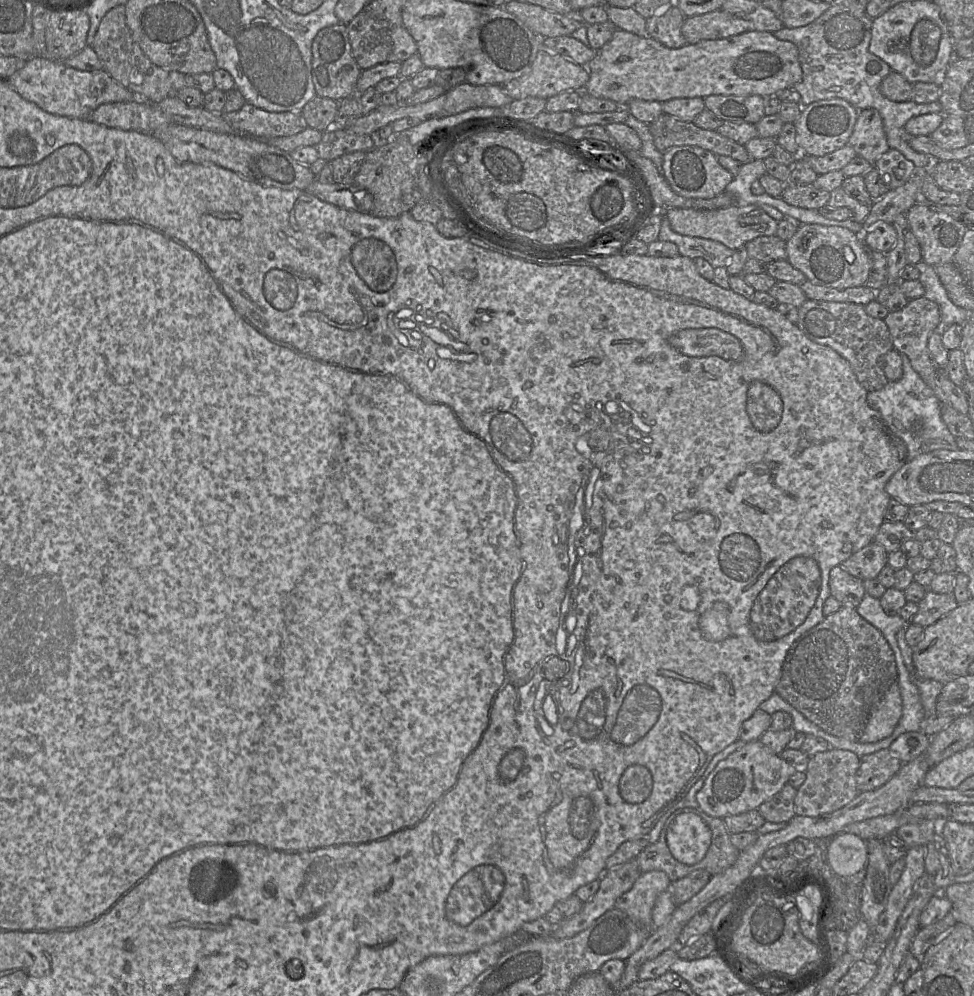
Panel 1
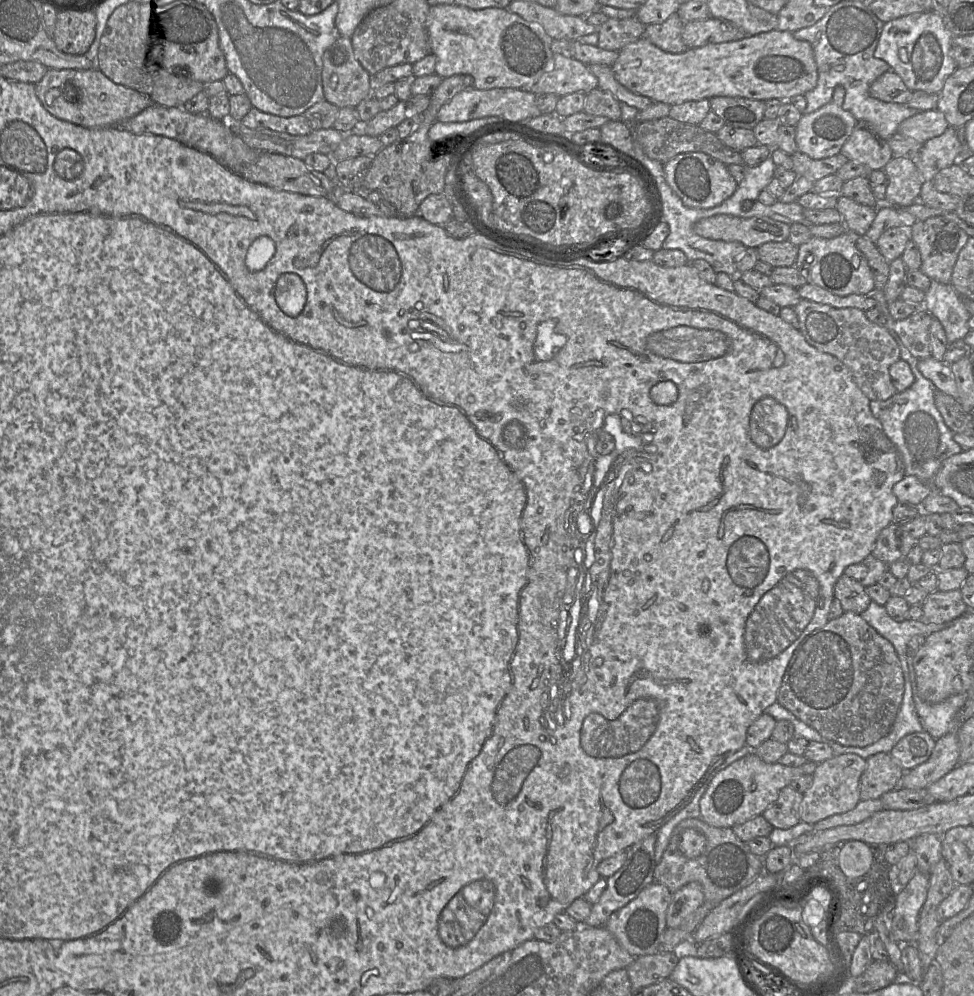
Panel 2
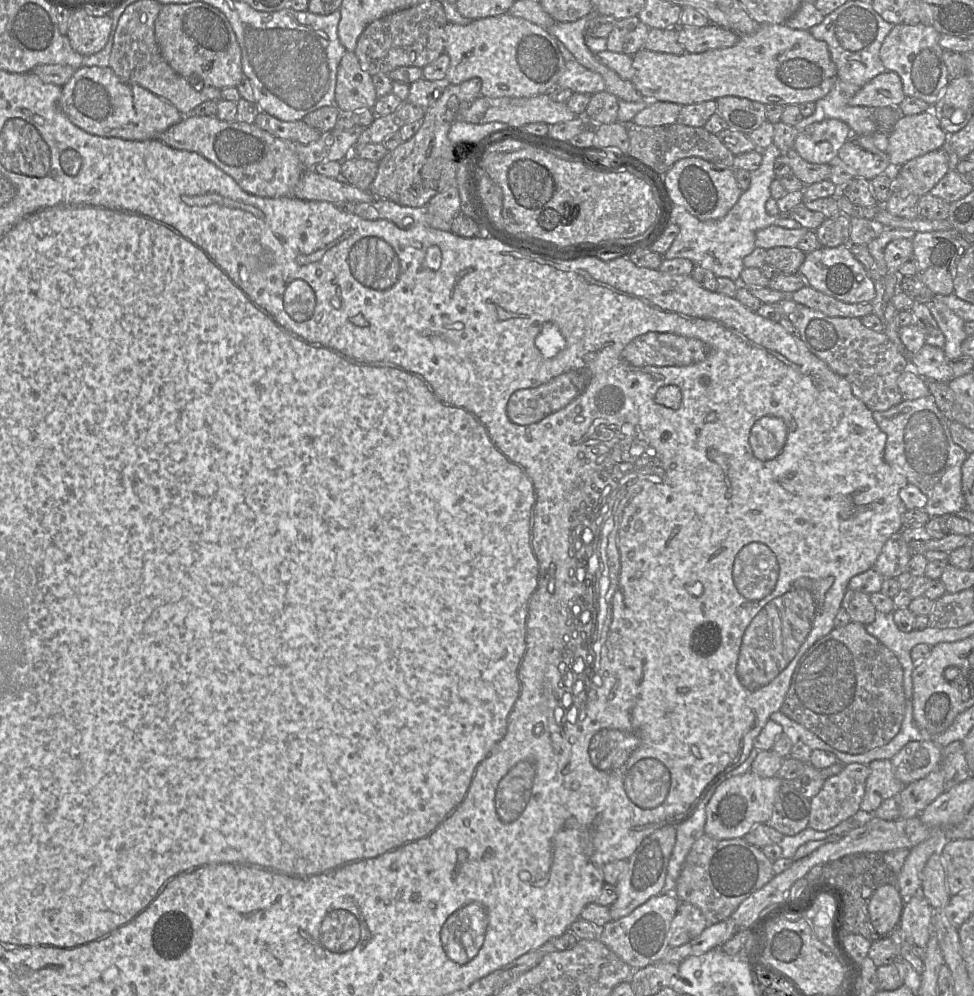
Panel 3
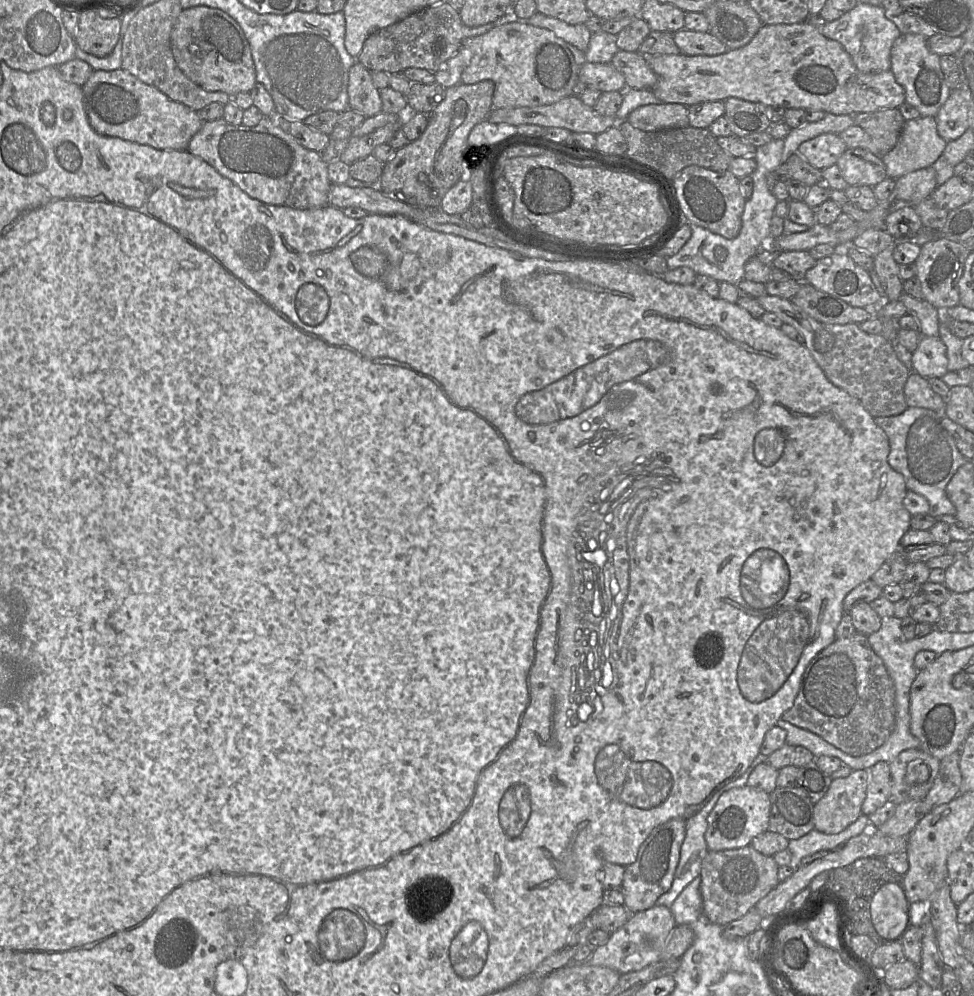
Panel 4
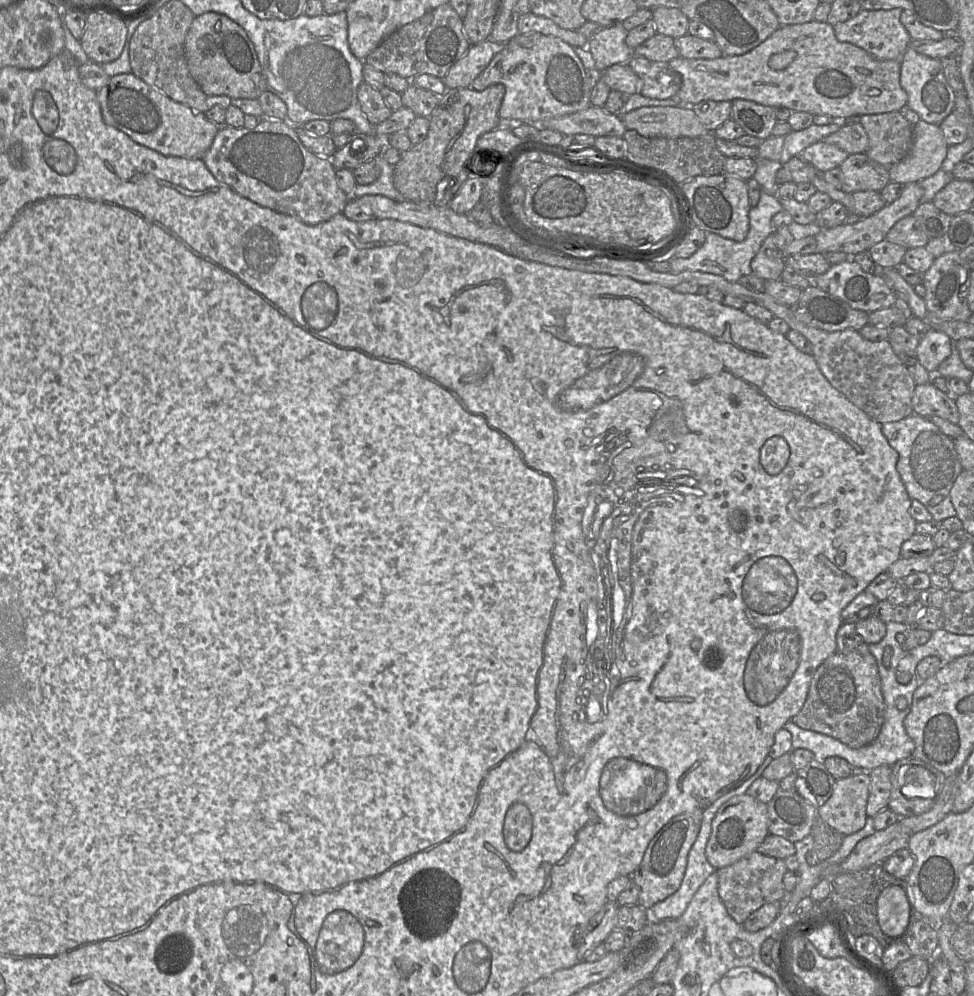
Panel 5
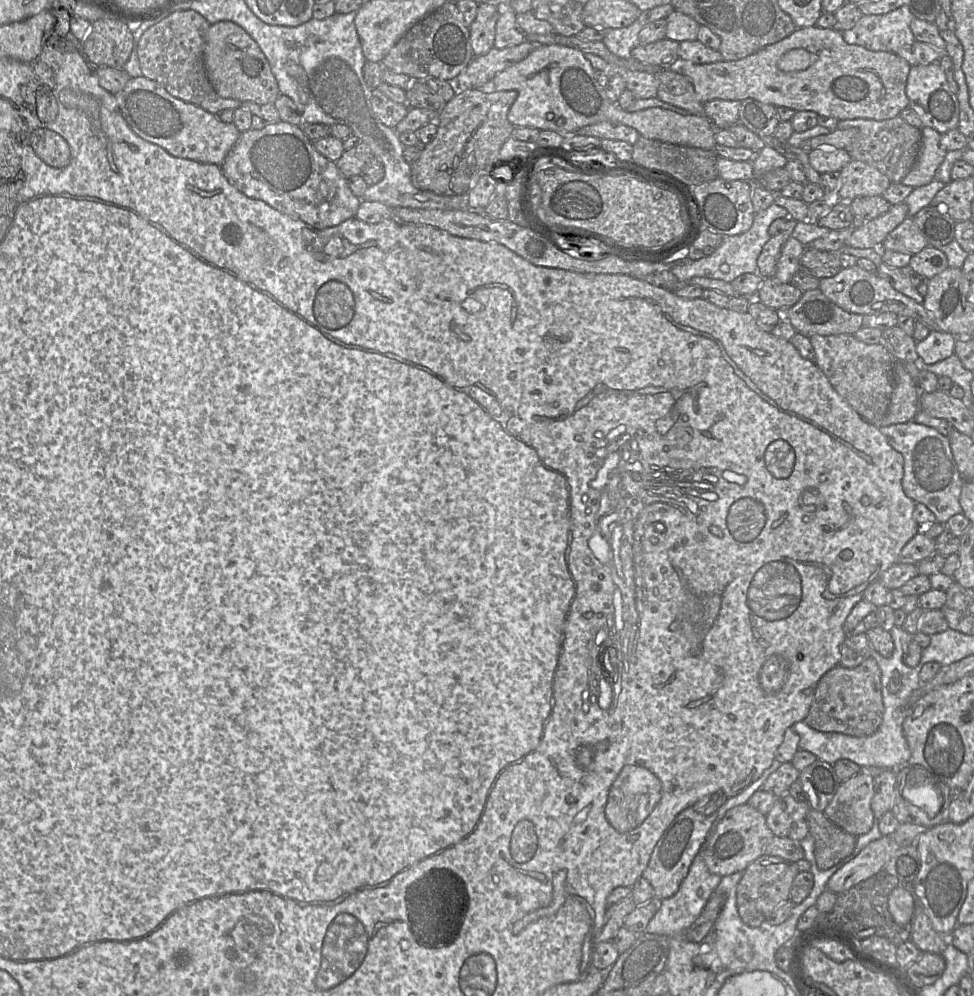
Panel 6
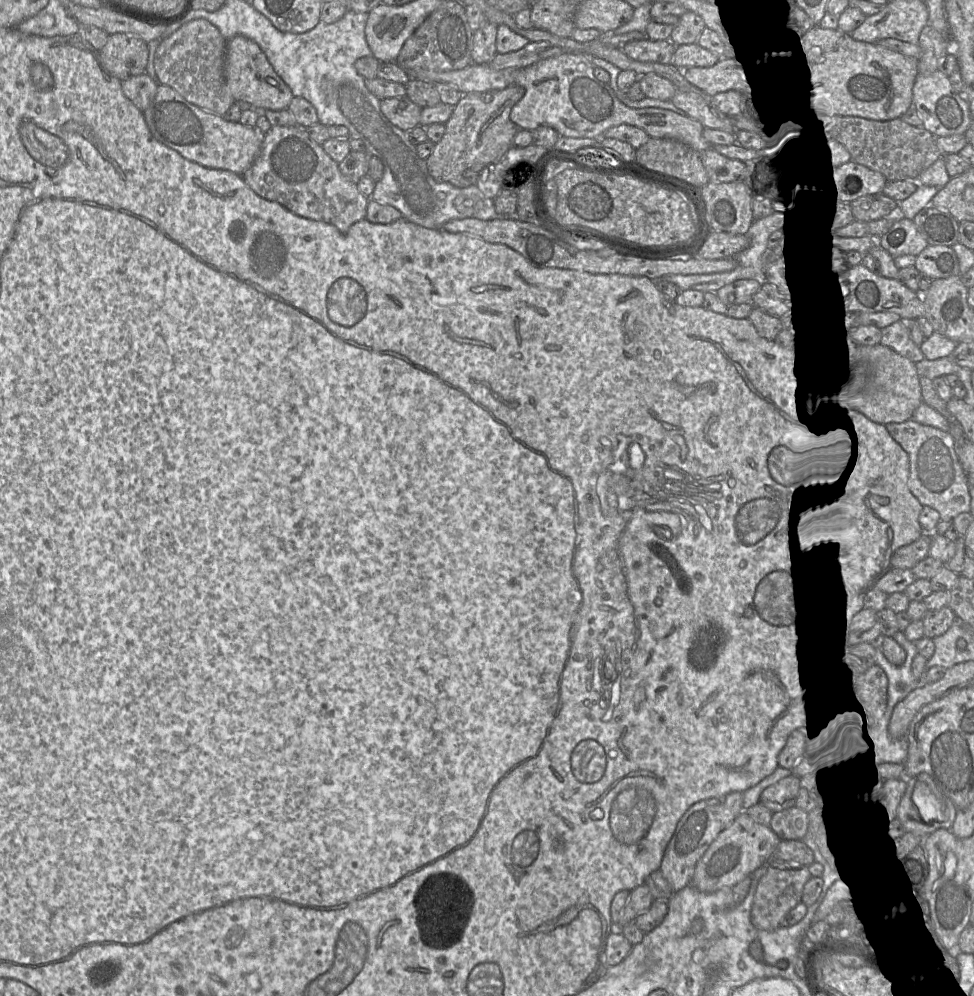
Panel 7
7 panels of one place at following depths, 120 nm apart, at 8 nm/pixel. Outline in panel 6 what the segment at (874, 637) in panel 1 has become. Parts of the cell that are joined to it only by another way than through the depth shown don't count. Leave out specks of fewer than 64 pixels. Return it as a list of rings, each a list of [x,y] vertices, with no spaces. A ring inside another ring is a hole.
[[[869,657],[855,668],[837,665],[819,680],[805,722],[821,732],[837,732],[855,737],[869,736],[880,726],[884,714],[881,670]]]

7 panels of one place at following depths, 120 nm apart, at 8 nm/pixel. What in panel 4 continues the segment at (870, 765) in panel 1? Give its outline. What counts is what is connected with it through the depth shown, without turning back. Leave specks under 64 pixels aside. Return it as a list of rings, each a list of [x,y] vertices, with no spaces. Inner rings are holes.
[[[882,761],[864,770],[868,773],[868,784],[861,813],[868,817],[890,799],[891,774],[889,763]]]

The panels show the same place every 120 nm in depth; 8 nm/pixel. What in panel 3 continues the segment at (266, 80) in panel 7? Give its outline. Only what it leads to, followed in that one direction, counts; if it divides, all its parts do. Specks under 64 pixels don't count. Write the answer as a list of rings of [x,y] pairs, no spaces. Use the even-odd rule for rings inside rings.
[[[200,1],[165,4],[155,21],[155,37],[165,61],[181,76],[223,89],[237,87],[244,78],[241,49],[227,17]]]

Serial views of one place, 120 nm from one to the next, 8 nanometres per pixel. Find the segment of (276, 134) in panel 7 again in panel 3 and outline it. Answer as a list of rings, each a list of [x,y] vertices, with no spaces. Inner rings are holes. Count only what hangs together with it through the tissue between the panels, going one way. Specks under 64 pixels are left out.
[[[189,114],[161,133],[157,140],[174,149],[200,154],[230,175],[244,191],[260,197],[294,197],[293,190],[307,170],[289,147],[289,143],[297,142],[275,137],[254,123]]]

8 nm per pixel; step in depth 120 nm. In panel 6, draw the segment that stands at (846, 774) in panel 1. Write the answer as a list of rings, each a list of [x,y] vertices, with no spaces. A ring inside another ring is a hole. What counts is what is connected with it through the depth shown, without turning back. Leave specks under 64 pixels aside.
[[[860,772],[841,782],[823,812],[830,821],[846,832],[855,836],[865,834],[874,823],[871,808],[873,795],[873,777]]]

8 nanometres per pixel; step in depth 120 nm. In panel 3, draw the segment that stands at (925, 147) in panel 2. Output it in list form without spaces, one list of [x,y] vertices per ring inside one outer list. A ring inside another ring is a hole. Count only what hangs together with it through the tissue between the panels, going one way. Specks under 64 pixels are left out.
[[[940,148],[928,152],[908,161],[899,168],[897,177],[891,181],[891,193],[898,192],[898,195],[902,198],[909,195],[921,197],[929,193],[948,171],[949,159],[947,153],[943,149]]]

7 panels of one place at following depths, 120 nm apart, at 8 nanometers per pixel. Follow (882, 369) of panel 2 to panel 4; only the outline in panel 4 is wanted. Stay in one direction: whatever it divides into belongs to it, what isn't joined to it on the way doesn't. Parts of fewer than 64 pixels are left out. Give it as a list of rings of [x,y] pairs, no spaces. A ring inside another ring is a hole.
[[[768,294],[756,300],[766,311],[775,313],[803,335],[804,346],[828,380],[857,399],[873,418],[896,416],[909,407],[904,386],[911,371],[898,359],[891,343],[882,335],[868,334],[855,323],[839,325],[819,322],[789,299],[779,296]]]

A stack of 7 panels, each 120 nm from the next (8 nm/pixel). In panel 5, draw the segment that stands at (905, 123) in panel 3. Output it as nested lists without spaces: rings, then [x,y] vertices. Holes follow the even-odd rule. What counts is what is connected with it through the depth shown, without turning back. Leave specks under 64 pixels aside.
[[[920,119],[913,127],[910,153],[888,170],[891,182],[907,185],[934,175],[941,169],[947,150],[940,126]]]

